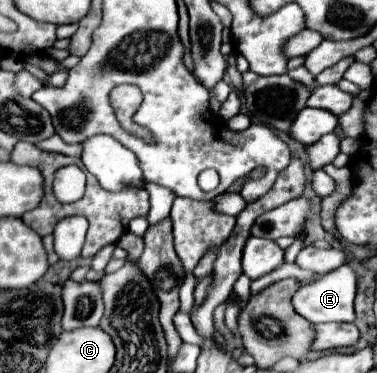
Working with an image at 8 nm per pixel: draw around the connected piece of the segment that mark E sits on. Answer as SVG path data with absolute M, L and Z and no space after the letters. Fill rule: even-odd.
M341 266L335 272L329 272L325 276L319 276L313 284L305 284L303 288L297 290L293 296L293 306L295 312L307 318L313 324L321 322L353 322L355 320L355 310L353 310L353 300L357 294L357 276L351 270L351 266Z

